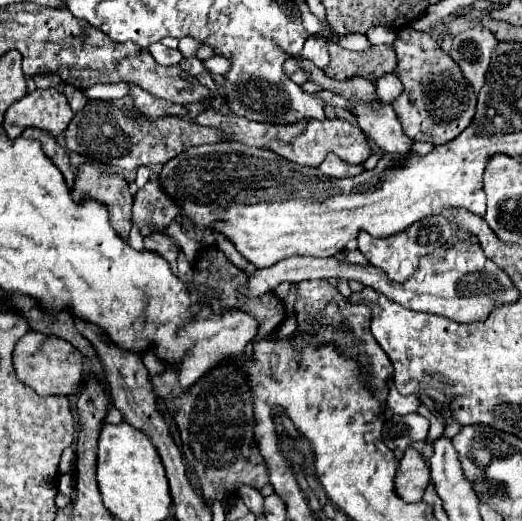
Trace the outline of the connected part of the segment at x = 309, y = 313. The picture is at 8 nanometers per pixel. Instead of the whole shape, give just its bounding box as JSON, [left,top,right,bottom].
[290,280,394,410]

